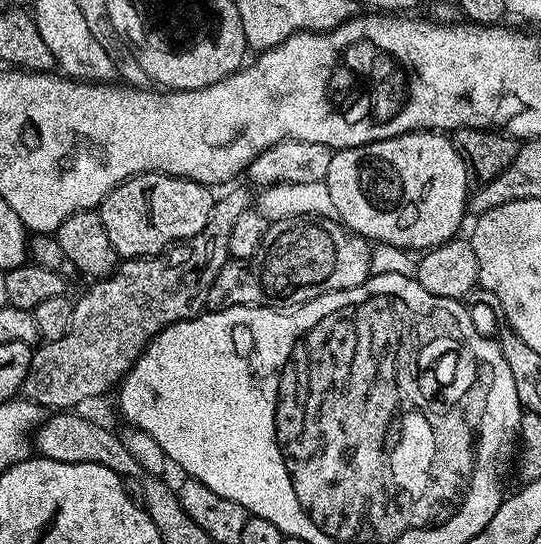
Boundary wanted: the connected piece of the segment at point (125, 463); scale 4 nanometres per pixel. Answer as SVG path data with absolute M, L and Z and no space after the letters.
M58 411L47 416L32 437L32 445L37 456L56 459L60 463L100 463L104 467L116 471L123 478L141 478L144 471L140 467L140 463L136 463L136 459L132 459L132 451L128 451L128 447L122 441L121 436L117 432L114 434L112 430L105 429L102 425L97 425L94 421L89 421L86 417L81 417L80 414L81 412L78 411Z

